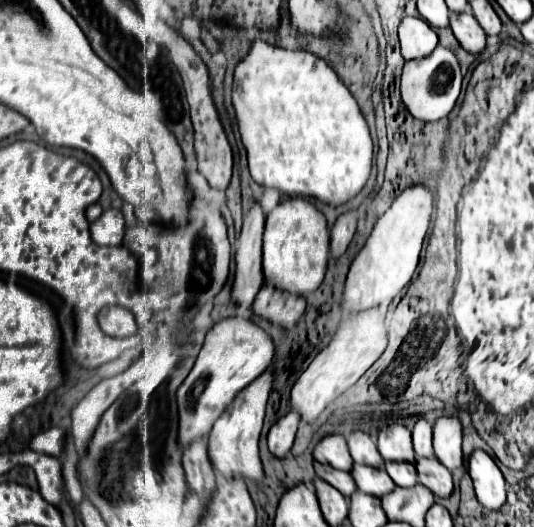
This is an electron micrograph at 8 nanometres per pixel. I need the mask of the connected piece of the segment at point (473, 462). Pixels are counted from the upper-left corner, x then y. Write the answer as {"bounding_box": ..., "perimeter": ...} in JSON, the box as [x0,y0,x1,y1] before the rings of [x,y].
{"bounding_box":[468,449,508,509],"perimeter":[[[476,449],[468,459],[468,473],[474,481],[476,497],[478,501],[488,509],[498,509],[506,501],[508,483],[504,481],[500,469],[496,467],[494,459],[482,451]]]}

